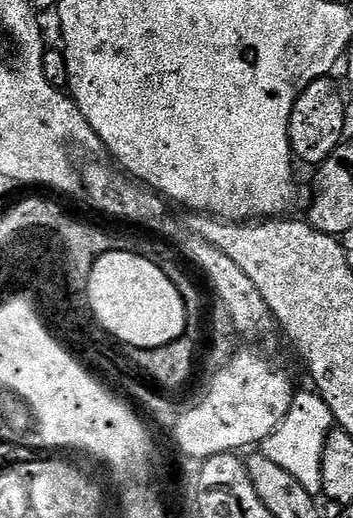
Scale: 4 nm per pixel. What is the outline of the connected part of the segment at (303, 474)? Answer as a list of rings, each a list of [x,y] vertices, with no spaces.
[[[300,390],[295,393],[288,414],[280,426],[266,440],[262,441],[260,450],[264,456],[284,468],[288,474],[292,474],[304,487],[304,490],[316,498],[321,495],[323,488],[323,444],[327,434],[333,431],[335,423],[334,415],[322,396],[317,391],[309,391]]]

